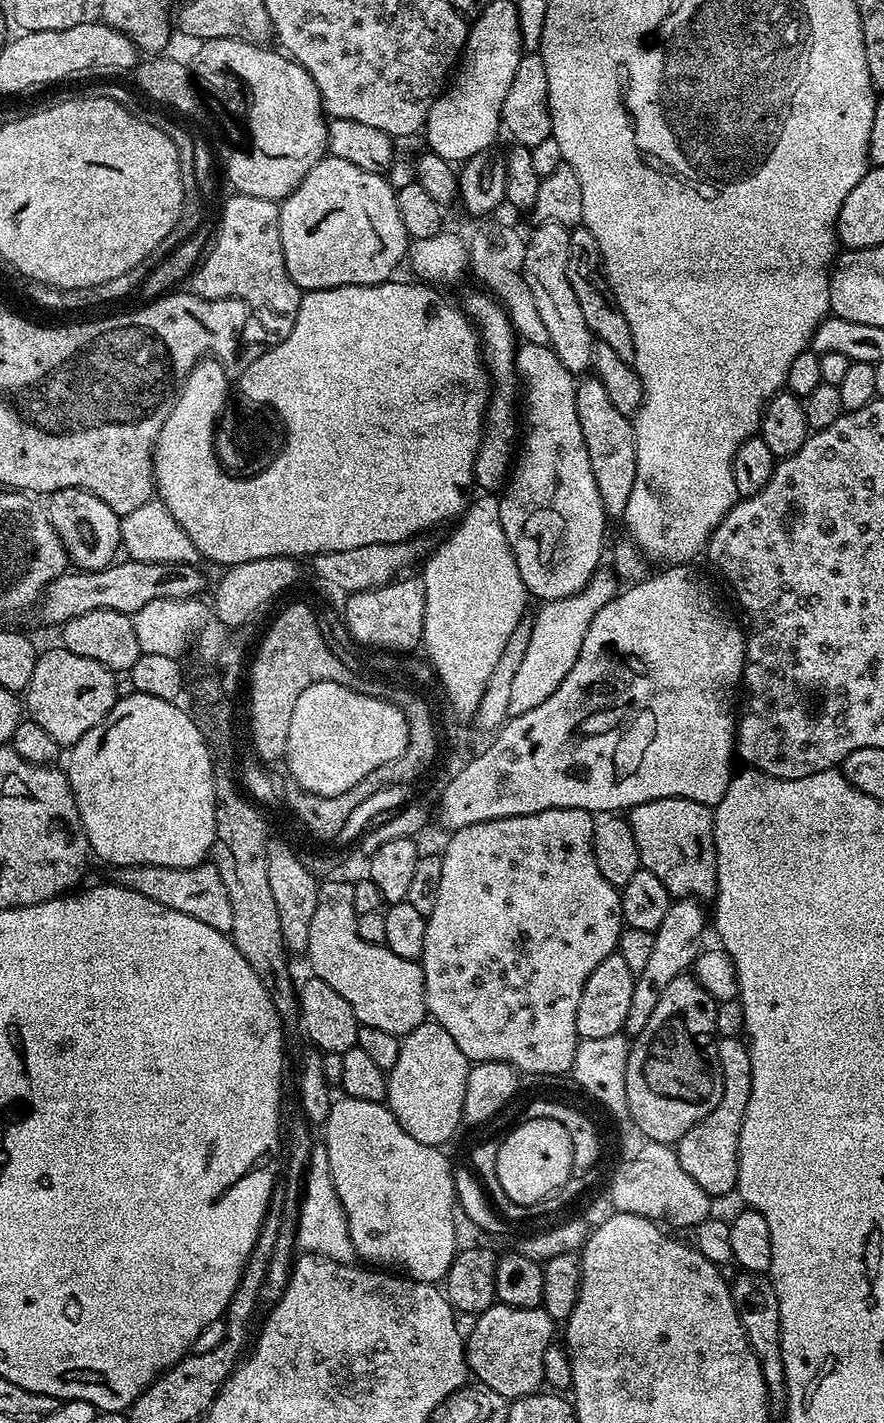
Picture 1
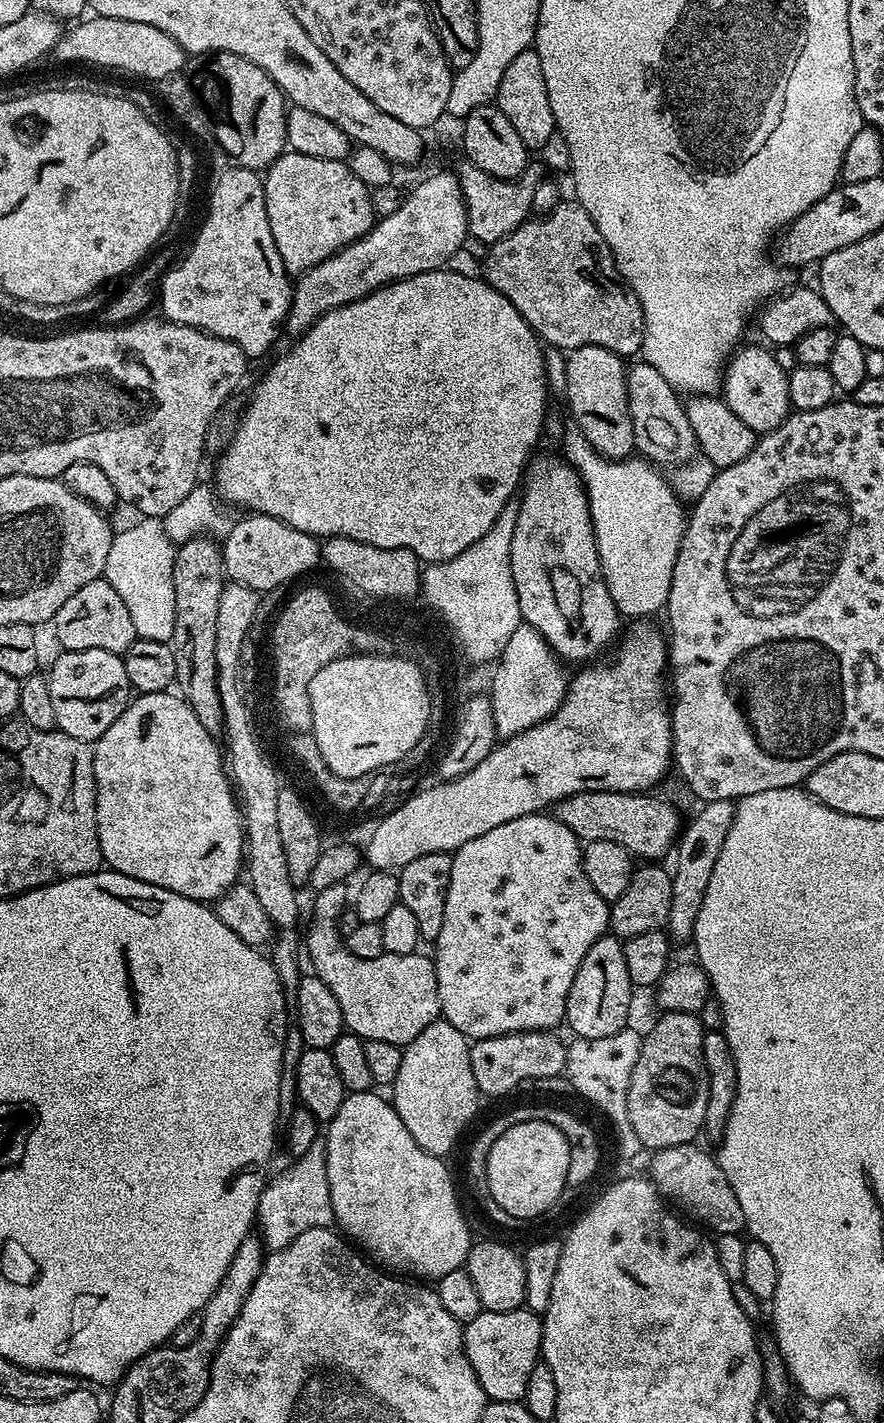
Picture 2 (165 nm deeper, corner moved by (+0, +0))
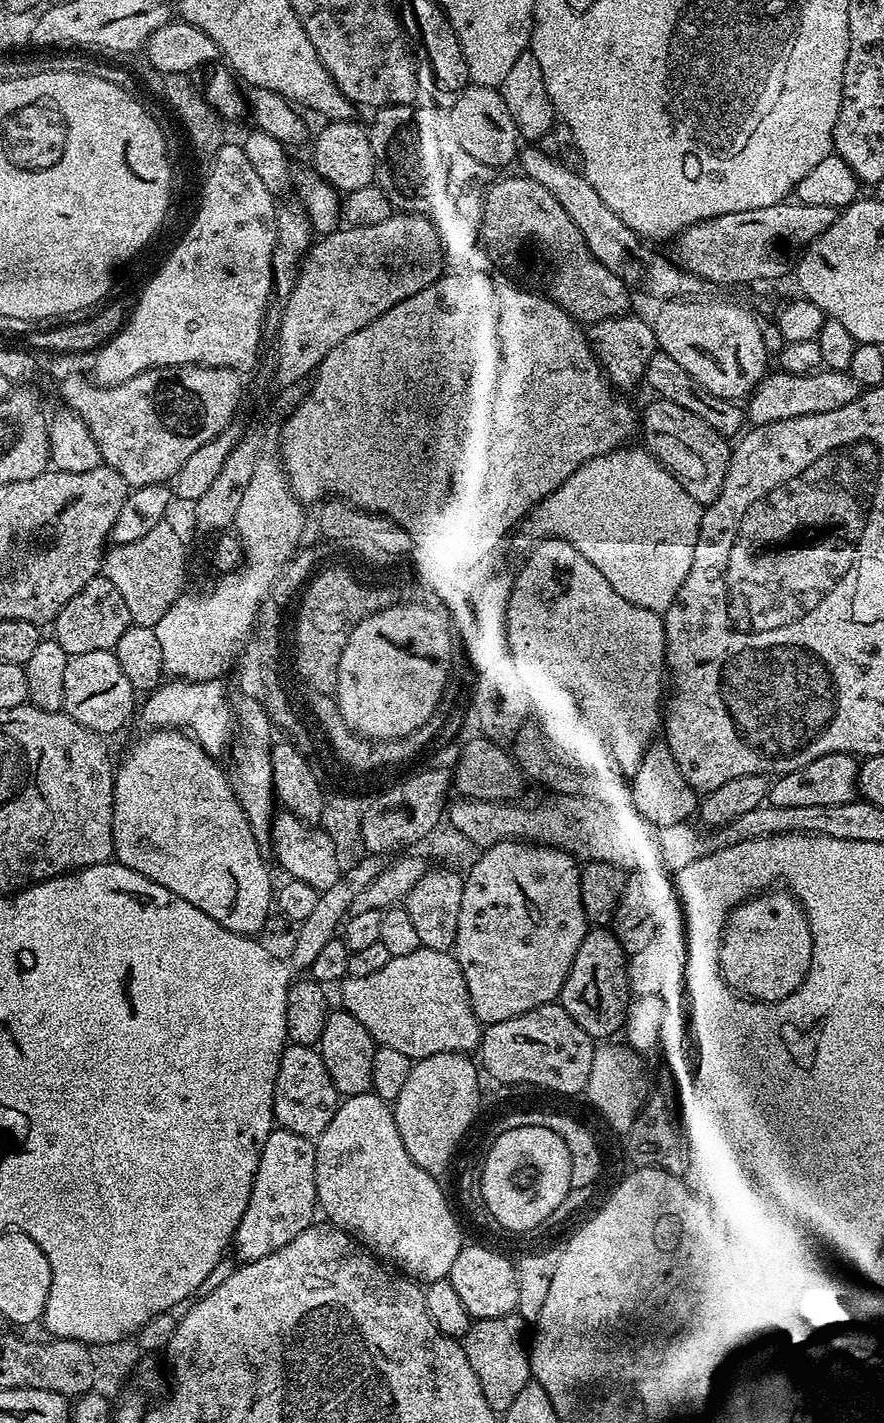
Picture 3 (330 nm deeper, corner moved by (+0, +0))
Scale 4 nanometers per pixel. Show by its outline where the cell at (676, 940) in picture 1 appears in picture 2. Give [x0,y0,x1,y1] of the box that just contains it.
[666,800,737,941]

